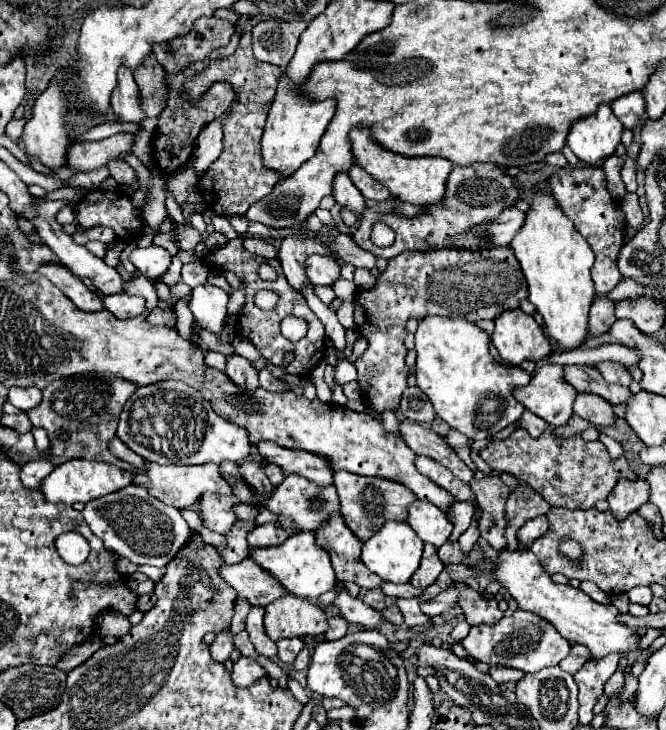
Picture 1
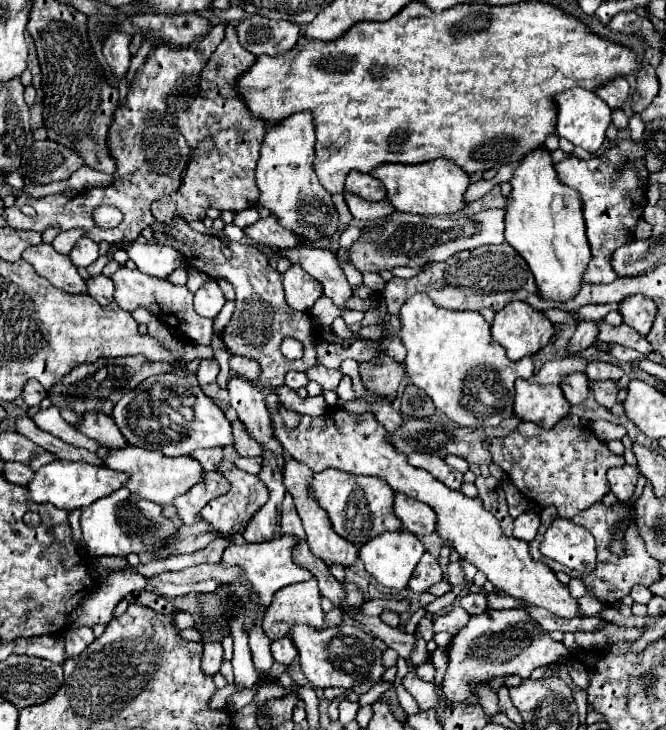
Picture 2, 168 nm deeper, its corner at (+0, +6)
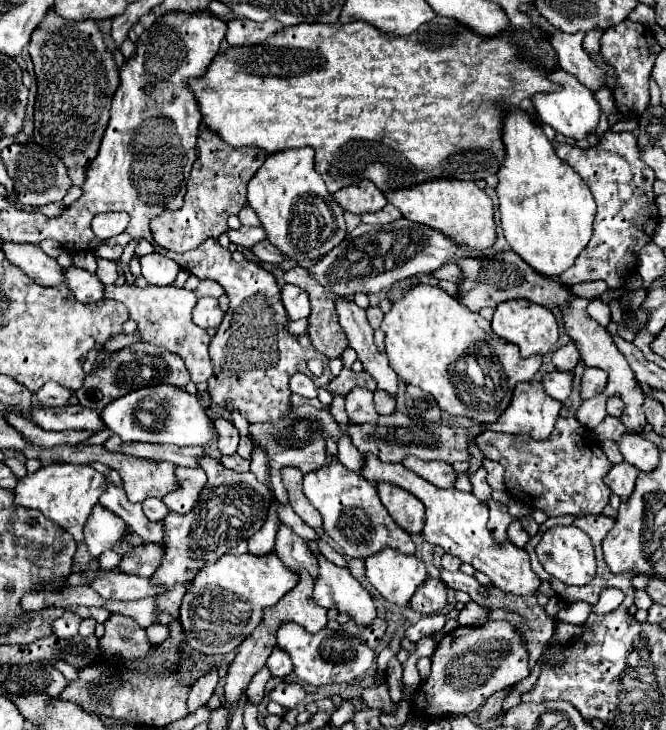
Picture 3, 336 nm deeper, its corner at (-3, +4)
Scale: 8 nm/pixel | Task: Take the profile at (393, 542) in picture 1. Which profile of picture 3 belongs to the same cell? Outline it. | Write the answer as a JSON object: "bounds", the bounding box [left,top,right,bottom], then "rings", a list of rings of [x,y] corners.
{"bounds":[365,550,427,606],"rings":[[[381,550],[365,560],[367,580],[391,604],[407,606],[417,588],[427,580],[425,564],[417,556],[397,554],[397,550]]]}

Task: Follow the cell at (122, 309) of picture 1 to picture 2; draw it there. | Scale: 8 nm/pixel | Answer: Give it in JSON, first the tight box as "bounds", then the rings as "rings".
{"bounds":[88,274,114,306],"rings":[[[100,274],[88,280],[88,294],[98,300],[102,306],[108,306],[110,302],[114,302],[114,284],[108,276]]]}

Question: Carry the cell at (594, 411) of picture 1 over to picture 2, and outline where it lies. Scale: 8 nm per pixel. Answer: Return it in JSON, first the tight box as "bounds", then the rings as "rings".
{"bounds":[562,372,588,404],"rings":[[[574,372],[570,376],[566,376],[566,380],[562,380],[562,390],[564,396],[568,398],[570,404],[582,404],[588,398],[588,378],[584,372]]]}

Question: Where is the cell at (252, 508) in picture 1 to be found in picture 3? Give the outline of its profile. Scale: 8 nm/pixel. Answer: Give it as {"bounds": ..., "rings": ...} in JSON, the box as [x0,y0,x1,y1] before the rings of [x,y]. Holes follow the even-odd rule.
{"bounds":[151,456,273,626],"rings":[[[203,456],[197,460],[199,466],[207,474],[207,484],[199,494],[199,504],[187,514],[169,512],[165,518],[165,540],[167,552],[165,560],[159,564],[155,574],[151,576],[153,586],[163,586],[165,592],[153,596],[157,606],[155,624],[169,626],[179,616],[179,606],[185,596],[185,582],[193,579],[197,570],[205,562],[215,562],[219,556],[227,554],[241,540],[251,538],[267,518],[267,510],[273,502],[273,494],[265,484],[261,484],[253,472],[235,472],[221,466],[219,460],[211,456]],[[201,562],[201,564],[197,563]]]}

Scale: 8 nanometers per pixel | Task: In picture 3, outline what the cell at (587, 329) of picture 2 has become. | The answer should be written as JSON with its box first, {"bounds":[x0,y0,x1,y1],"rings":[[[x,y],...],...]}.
{"bounds":[553,342,579,372],"rings":[[[569,342],[567,346],[561,346],[555,354],[553,354],[553,366],[561,372],[571,372],[579,362],[579,354],[577,354],[577,346],[573,346],[573,342]]]}

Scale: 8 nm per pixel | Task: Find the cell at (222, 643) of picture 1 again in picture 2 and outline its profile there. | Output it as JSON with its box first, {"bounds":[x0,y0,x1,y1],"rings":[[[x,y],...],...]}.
{"bounds":[202,642,224,676],"rings":[[[208,642],[204,644],[204,656],[202,656],[202,672],[214,676],[220,670],[224,658],[224,650],[220,642]]]}

